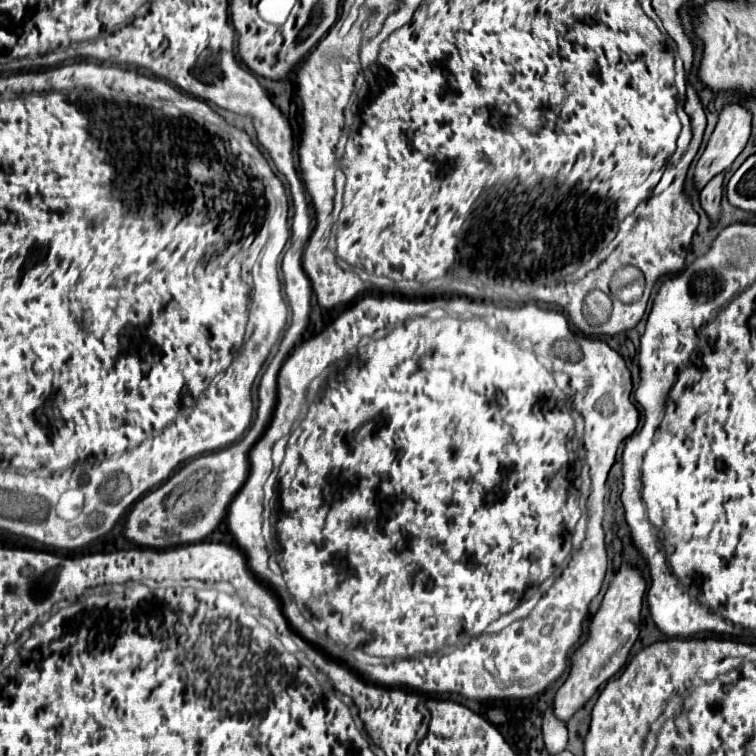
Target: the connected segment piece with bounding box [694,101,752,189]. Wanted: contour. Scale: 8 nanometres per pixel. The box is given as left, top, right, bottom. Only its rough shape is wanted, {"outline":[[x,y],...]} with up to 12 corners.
{"outline":[[724,103],[718,125],[696,163],[702,189],[744,149],[752,113]]}

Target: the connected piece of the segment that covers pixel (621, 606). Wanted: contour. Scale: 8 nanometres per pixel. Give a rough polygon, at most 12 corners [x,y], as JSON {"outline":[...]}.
{"outline":[[612,579],[554,711],[568,721],[626,663],[646,581]]}

